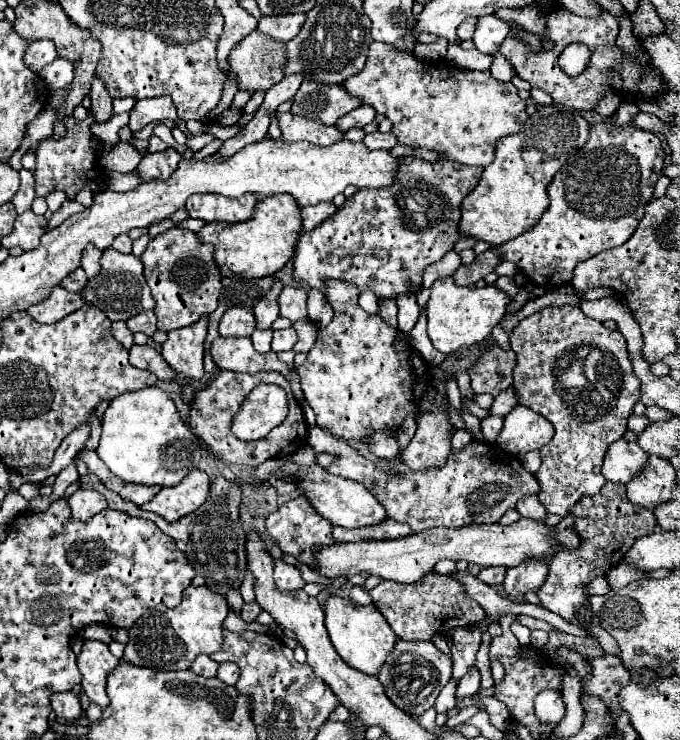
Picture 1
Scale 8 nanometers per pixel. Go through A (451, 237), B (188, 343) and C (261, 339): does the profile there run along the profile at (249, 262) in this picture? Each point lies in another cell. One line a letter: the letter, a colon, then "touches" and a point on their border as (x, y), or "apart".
A: touches (297, 243)
B: apart
C: apart

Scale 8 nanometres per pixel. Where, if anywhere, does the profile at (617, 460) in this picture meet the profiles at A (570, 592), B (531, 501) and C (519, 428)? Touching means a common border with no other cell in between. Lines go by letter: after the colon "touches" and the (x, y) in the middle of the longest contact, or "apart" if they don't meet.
A: touches (616, 482)
B: apart
C: apart

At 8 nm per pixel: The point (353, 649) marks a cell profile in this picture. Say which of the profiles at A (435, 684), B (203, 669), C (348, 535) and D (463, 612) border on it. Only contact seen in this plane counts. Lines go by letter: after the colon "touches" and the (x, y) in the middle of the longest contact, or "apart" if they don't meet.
A: touches (385, 658)
B: apart
C: apart
D: touches (386, 620)

